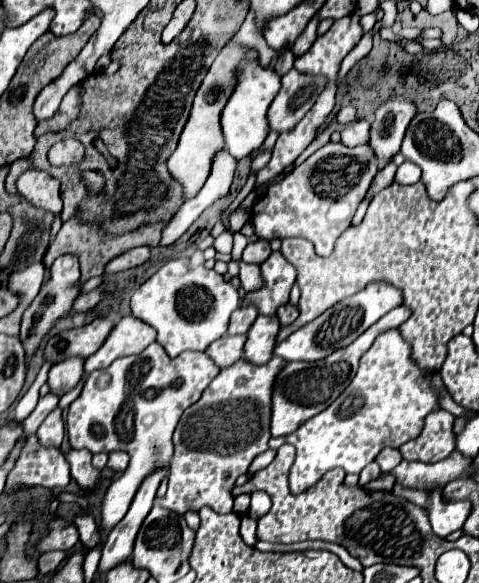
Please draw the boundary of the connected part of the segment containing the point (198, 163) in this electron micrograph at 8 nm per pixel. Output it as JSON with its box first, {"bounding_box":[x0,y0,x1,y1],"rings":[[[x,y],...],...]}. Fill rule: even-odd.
{"bounding_box":[167,42,247,200],"rings":[[[233,42],[225,44],[225,48],[219,52],[219,56],[211,64],[201,88],[195,94],[191,116],[189,116],[189,120],[187,120],[183,132],[181,132],[179,146],[171,154],[171,158],[167,160],[167,168],[173,176],[173,180],[177,180],[183,186],[183,198],[185,200],[191,200],[193,196],[197,196],[197,192],[201,190],[201,186],[205,184],[205,180],[209,176],[211,160],[213,160],[215,152],[223,148],[223,134],[221,134],[219,114],[221,114],[229,94],[235,88],[235,68],[237,68],[241,56],[245,56],[245,52],[247,52],[245,46],[237,46]]]}

